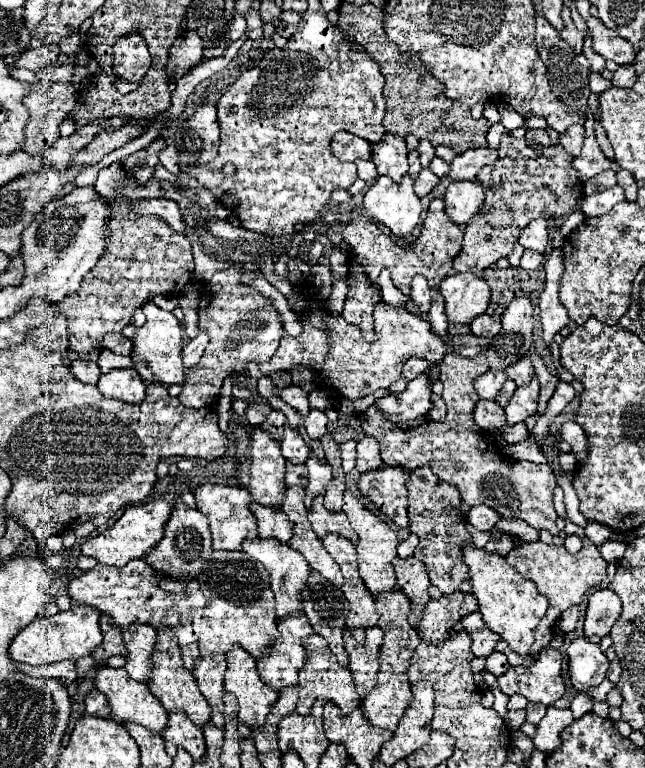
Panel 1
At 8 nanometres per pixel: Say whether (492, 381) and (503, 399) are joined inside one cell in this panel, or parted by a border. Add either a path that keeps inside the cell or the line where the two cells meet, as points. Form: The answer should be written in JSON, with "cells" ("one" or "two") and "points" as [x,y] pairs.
{"cells":"two","points":[[495,401],[507,378]]}

